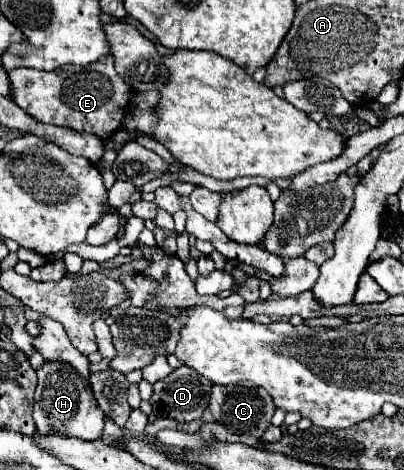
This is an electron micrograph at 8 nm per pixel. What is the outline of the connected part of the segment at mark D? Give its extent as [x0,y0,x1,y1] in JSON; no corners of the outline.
[150,367,210,423]

